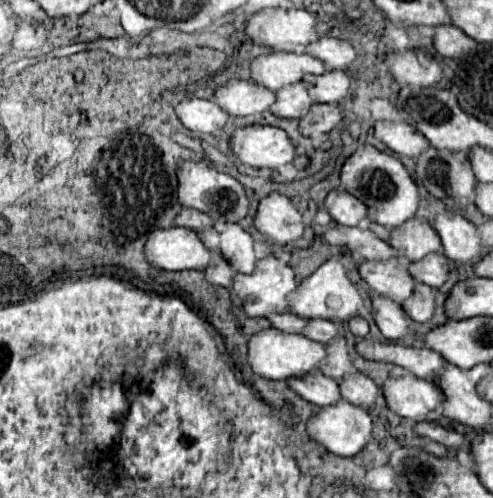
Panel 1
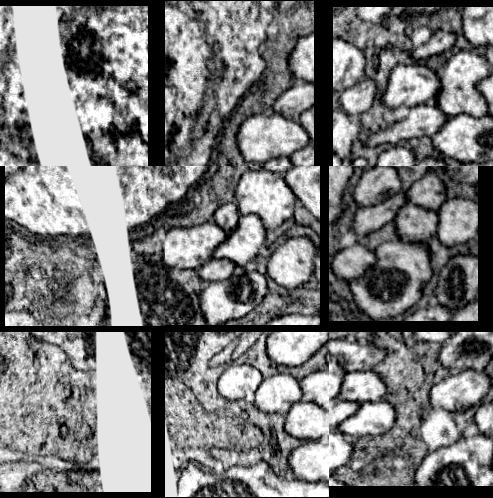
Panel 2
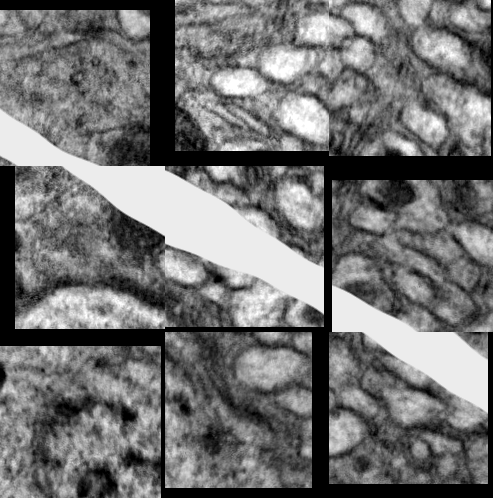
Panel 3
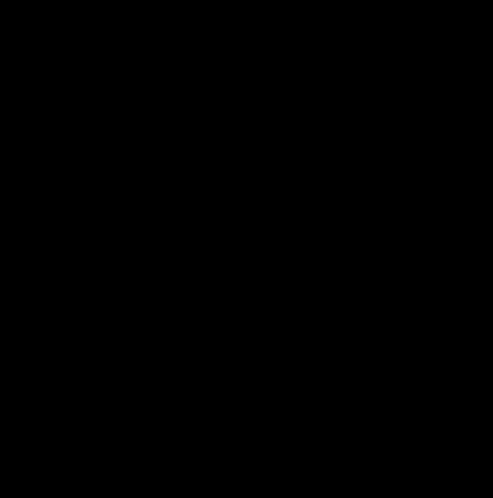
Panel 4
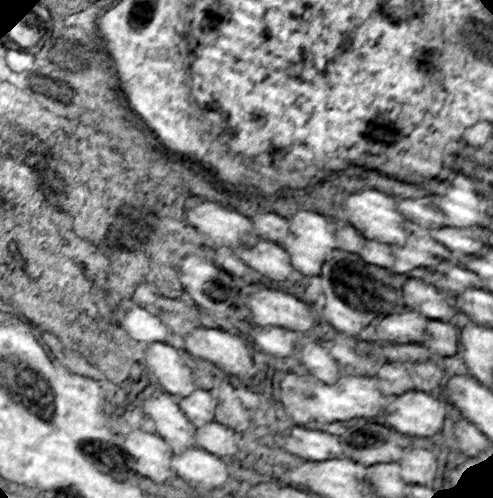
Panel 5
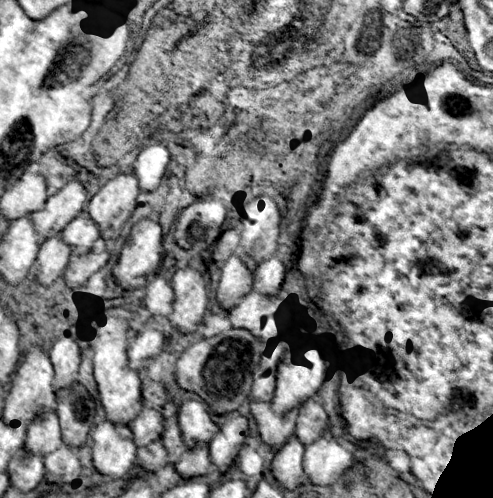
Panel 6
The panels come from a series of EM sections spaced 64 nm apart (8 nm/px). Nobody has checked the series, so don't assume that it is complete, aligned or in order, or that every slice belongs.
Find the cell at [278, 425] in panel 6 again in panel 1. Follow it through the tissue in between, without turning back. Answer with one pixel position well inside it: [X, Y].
[338, 364]

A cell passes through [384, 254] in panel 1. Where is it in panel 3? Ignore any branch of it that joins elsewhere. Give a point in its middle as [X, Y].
[417, 261]

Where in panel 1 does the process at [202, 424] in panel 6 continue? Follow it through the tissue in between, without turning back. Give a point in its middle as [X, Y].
[387, 278]

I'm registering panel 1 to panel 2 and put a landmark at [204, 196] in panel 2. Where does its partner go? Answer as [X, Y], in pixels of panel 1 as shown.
[204, 298]

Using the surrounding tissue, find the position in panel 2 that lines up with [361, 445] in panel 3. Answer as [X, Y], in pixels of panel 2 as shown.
[363, 46]

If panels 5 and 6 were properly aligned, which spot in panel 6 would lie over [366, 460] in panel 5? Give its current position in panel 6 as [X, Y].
[58, 404]

